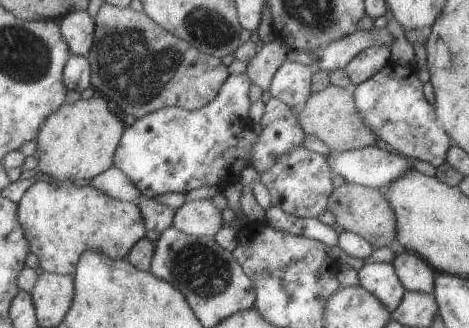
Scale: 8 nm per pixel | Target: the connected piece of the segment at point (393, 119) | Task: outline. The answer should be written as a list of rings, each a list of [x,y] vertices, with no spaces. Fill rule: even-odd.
[[[387,66],[380,70],[369,80],[353,87],[355,104],[362,114],[363,120],[378,134],[378,137],[391,145],[397,153],[407,158],[418,158],[430,162],[435,168],[446,161],[446,154],[449,147],[453,145],[452,138],[443,130],[436,117],[436,107],[431,105],[423,93],[423,83],[417,72],[405,78],[391,78],[391,68]]]

